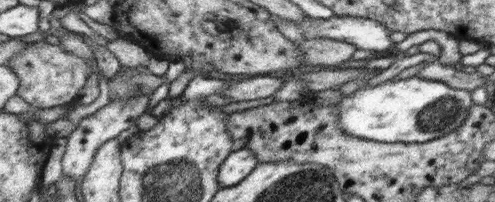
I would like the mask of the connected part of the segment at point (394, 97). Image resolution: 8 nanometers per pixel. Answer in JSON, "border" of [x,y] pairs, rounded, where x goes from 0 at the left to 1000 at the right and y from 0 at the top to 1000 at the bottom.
{"border":[[[838,376],[804,401],[780,401],[756,431],[727,431],[715,460],[691,475],[687,505],[677,520],[685,550],[685,624],[699,663],[764,708],[857,708],[891,683],[921,649],[939,604],[952,530],[960,525],[954,510],[954,450],[909,436],[907,416]]]}

